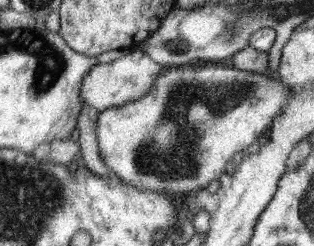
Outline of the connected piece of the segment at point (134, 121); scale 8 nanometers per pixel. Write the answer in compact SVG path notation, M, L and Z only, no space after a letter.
M210 65L210 67L204 67L204 69L173 69L173 67L166 66L162 74L160 74L153 83L153 86L149 89L149 92L142 98L133 102L121 106L112 106L110 108L103 109L96 115L96 140L99 147L99 156L102 161L109 167L113 175L123 179L134 187L140 189L152 190L152 191L164 191L172 193L191 193L195 190L206 190L208 185L212 181L219 181L224 173L227 173L226 165L229 161L232 161L232 157L236 153L246 152L247 147L250 147L252 143L256 143L263 135L268 133L270 126L274 118L283 110L283 107L287 105L289 99L293 96L293 92L290 86L284 86L283 81L276 76L271 76L267 73L254 73L252 71L242 71L229 66L229 69L218 67L218 65Z

